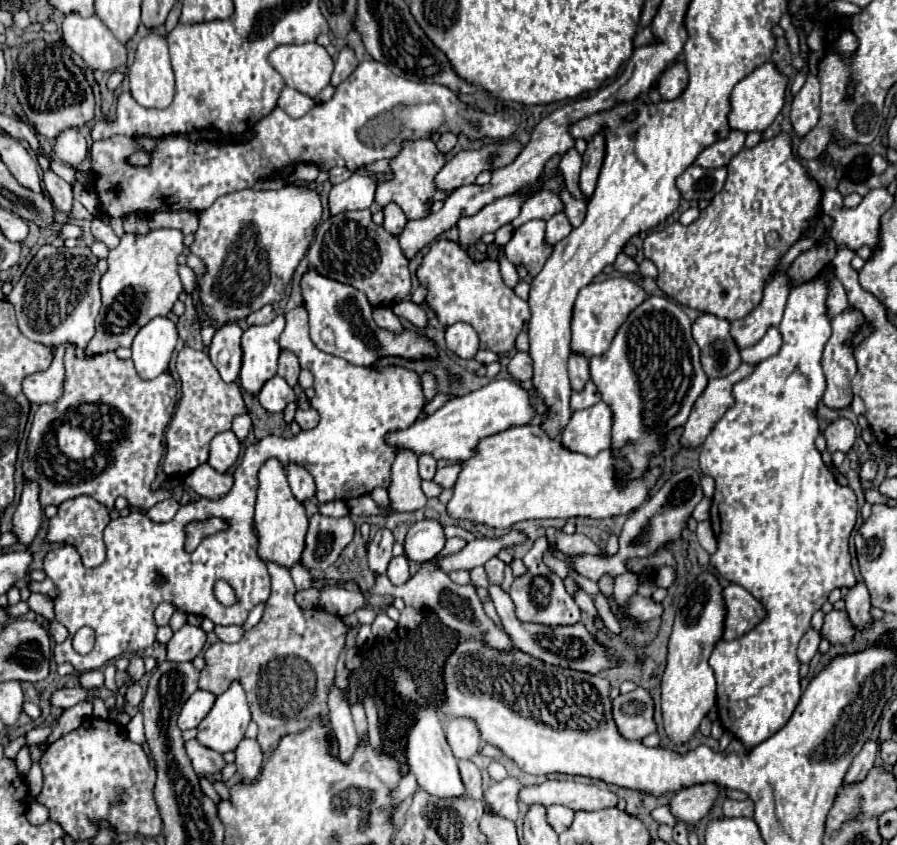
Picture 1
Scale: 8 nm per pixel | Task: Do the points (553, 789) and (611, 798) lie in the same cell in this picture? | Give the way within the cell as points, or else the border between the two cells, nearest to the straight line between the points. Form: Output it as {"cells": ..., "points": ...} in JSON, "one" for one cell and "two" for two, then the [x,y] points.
{"cells":"one","points":[[582,792]]}

